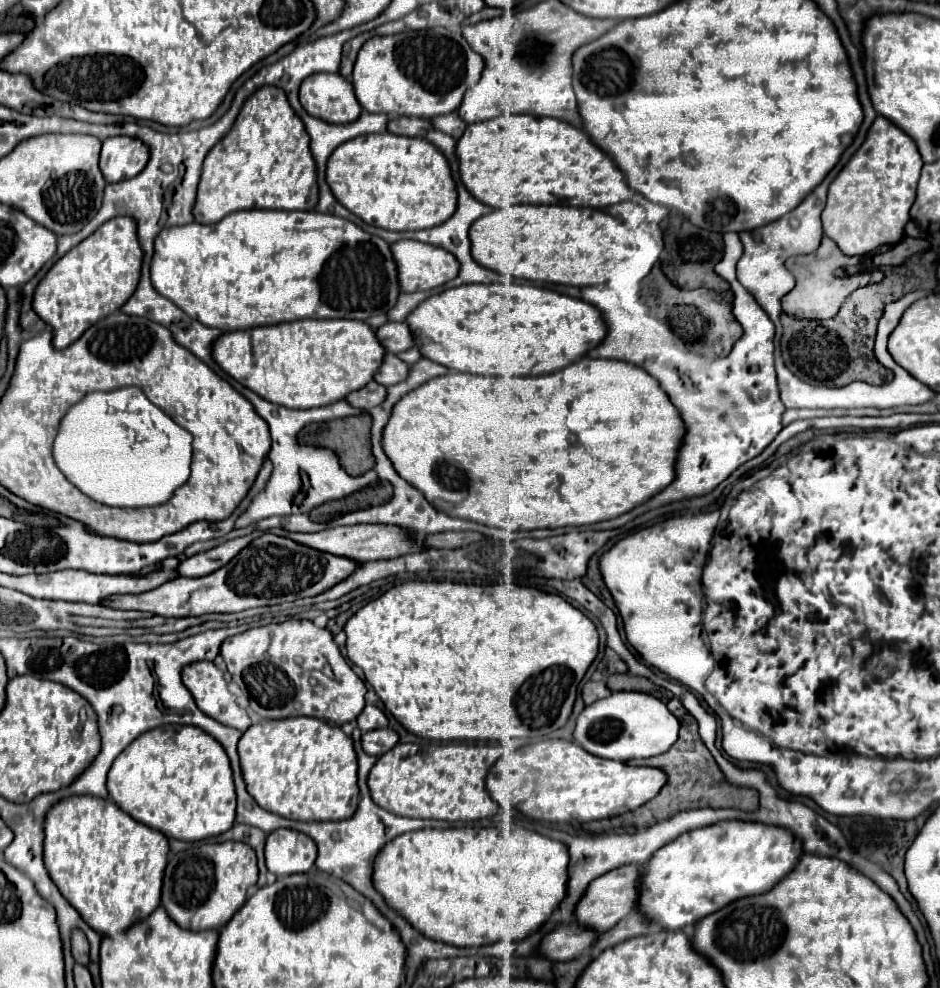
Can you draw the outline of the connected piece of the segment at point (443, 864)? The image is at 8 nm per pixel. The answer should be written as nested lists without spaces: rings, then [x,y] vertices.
[[[509,826],[509,828],[447,828],[447,830],[415,830],[405,832],[381,848],[377,856],[373,858],[373,888],[381,892],[387,906],[391,906],[397,914],[401,914],[415,930],[425,934],[427,938],[439,940],[439,942],[497,942],[497,940],[523,940],[531,932],[535,932],[559,906],[561,898],[565,898],[565,882],[567,882],[567,864],[569,854],[565,844],[551,840],[547,836],[541,836],[533,830],[525,830],[521,826]]]

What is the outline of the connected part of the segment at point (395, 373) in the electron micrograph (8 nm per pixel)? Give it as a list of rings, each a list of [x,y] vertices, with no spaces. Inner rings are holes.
[[[385,354],[383,356],[383,364],[379,366],[377,374],[375,374],[375,382],[383,384],[383,386],[391,386],[397,382],[403,382],[409,374],[409,368],[403,360],[399,360],[395,354]]]

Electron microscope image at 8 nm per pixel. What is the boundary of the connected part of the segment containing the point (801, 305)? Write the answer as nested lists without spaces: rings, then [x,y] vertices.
[[[823,236],[823,242],[817,248],[817,252],[789,258],[785,266],[791,270],[797,284],[783,298],[783,310],[793,318],[833,318],[839,312],[843,300],[857,288],[857,274],[845,276],[845,278],[835,276],[835,270],[847,264],[853,264],[853,260],[841,254],[837,244],[827,236]]]

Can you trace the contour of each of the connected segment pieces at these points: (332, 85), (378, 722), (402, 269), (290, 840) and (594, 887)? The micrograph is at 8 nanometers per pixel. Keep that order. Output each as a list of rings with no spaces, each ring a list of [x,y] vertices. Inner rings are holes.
[[[311,74],[299,88],[299,100],[311,116],[331,124],[347,124],[361,114],[351,82],[339,74]]]
[[[367,704],[357,718],[357,724],[359,724],[361,732],[369,732],[369,730],[375,730],[375,728],[385,728],[387,726],[387,716],[377,706]]]
[[[399,240],[391,244],[391,250],[393,258],[397,258],[401,292],[431,290],[459,274],[457,258],[443,248],[415,240]]]
[[[275,830],[265,842],[265,866],[275,876],[303,874],[315,864],[317,846],[315,842],[297,830]]]
[[[629,864],[617,870],[609,870],[609,874],[603,874],[601,878],[595,878],[589,884],[589,890],[585,890],[585,894],[581,896],[581,902],[577,902],[575,920],[581,922],[581,926],[589,926],[589,930],[593,932],[611,930],[621,918],[625,918],[631,910],[635,910],[639,876],[641,876],[639,870],[633,864]]]

